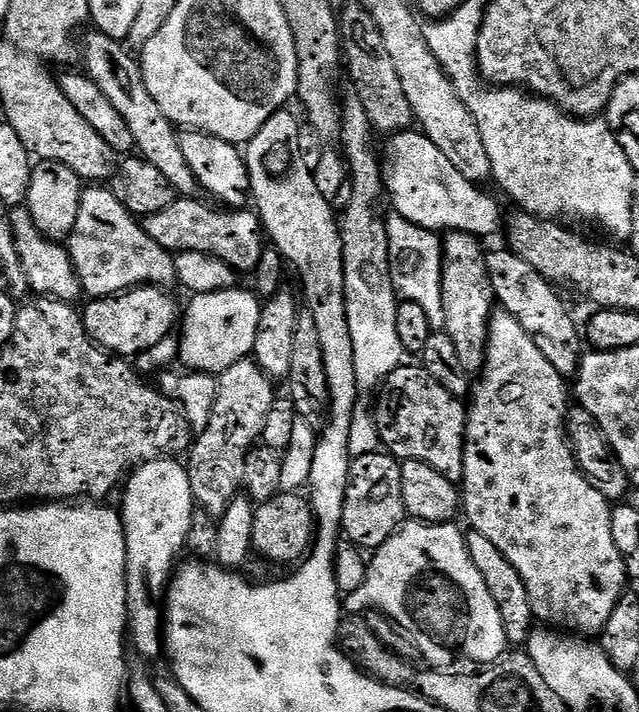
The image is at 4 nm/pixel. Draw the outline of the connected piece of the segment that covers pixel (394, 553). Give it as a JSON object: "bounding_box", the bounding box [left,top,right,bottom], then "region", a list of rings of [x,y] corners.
{"bounding_box":[346,523,510,669],"region":[[[405,523],[400,531],[371,553],[362,586],[346,596],[349,613],[364,614],[371,610],[392,619],[417,643],[423,663],[434,668],[447,669],[455,665],[452,663],[456,656],[469,660],[472,666],[492,664],[510,648],[502,626],[502,614],[498,614],[498,602],[490,598],[490,590],[486,590],[486,582],[482,582],[482,574],[478,574],[474,562],[470,562],[465,533],[460,533],[456,527],[455,523]]]}

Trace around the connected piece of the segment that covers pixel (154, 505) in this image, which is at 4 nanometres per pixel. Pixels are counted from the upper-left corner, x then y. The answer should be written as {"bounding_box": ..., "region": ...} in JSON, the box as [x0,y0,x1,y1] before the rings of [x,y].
{"bounding_box":[118,458,198,658],"region":[[[176,458],[151,460],[132,469],[123,481],[123,492],[124,501],[118,504],[118,511],[126,538],[126,602],[132,600],[132,613],[128,616],[136,616],[136,635],[131,641],[142,655],[154,658],[164,648],[161,601],[178,564],[176,555],[185,551],[192,512],[198,505],[190,490],[187,467]]]}

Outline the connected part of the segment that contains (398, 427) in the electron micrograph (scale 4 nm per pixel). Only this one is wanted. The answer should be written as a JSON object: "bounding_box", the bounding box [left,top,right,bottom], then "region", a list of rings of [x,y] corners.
{"bounding_box":[374,362,468,485],"region":[[[405,362],[395,368],[384,381],[378,395],[380,397],[376,400],[376,408],[374,407],[376,429],[387,455],[394,456],[401,462],[405,460],[426,462],[426,466],[434,466],[434,470],[438,470],[443,476],[450,478],[450,482],[459,485],[464,479],[464,439],[468,425],[465,401],[459,396],[450,394],[450,390],[446,390],[442,382],[436,381],[416,362],[413,364]]]}

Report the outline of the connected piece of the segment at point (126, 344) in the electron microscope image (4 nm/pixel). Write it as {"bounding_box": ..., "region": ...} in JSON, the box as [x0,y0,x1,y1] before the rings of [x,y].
{"bounding_box":[82,286,177,356],"region":[[[141,286],[114,296],[89,299],[89,304],[82,308],[86,334],[99,348],[105,348],[113,356],[139,356],[157,345],[162,338],[173,335],[172,327],[175,324],[177,327],[176,300],[168,292],[171,291],[160,286]]]}

